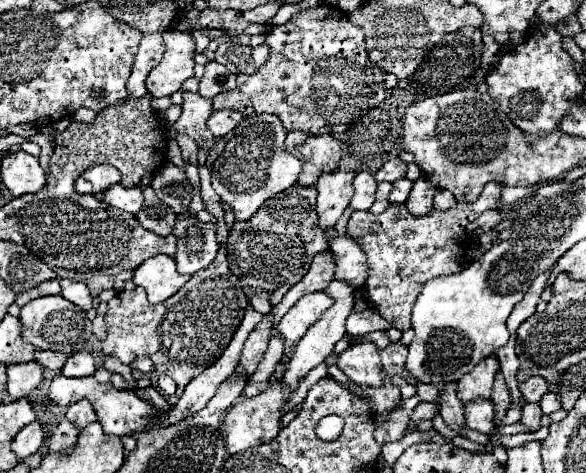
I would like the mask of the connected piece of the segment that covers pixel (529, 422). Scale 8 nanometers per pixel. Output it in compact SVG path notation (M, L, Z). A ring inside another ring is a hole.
M525 404L523 406L523 418L521 422L533 430L539 428L539 420L541 420L543 412L541 412L541 406L539 404Z

